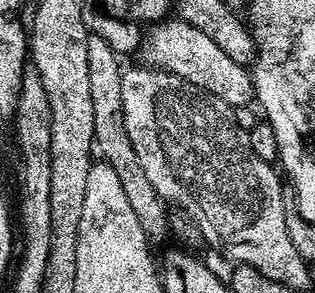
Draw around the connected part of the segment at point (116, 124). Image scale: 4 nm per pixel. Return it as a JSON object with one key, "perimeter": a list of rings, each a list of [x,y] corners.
{"perimeter":[[[89,34],[87,39],[87,64],[89,66],[90,97],[94,108],[94,129],[95,146],[97,152],[102,153],[101,158],[114,169],[118,176],[119,185],[126,195],[126,201],[134,211],[138,223],[142,227],[143,235],[149,244],[167,240],[167,208],[163,199],[150,183],[146,171],[142,169],[141,162],[138,161],[134,147],[130,144],[129,134],[126,133],[124,110],[122,101],[126,92],[123,68],[116,59],[113,44],[99,38],[97,35]]]}

